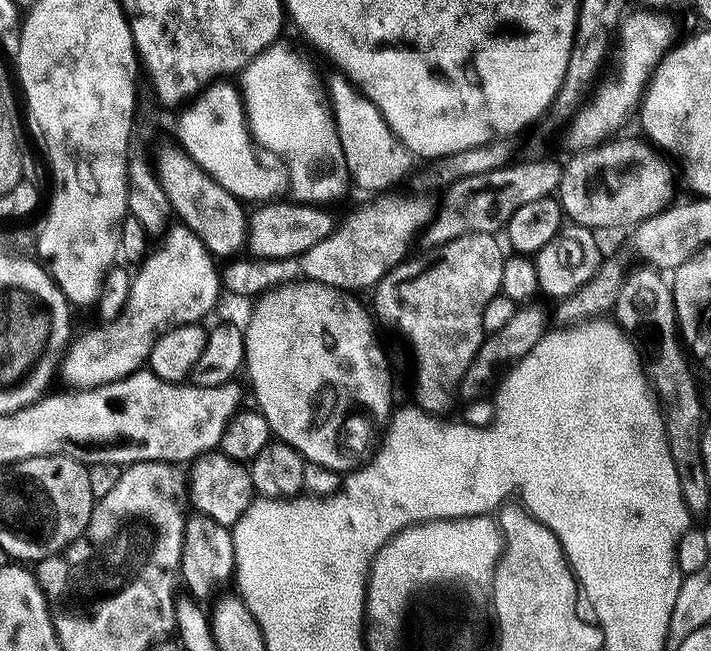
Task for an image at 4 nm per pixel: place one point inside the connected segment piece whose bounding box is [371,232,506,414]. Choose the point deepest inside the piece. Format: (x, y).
(436, 302)

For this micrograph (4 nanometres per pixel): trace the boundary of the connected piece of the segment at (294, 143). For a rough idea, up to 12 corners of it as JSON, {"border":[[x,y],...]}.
{"border":[[284,42],[238,79],[253,141],[291,199],[350,192],[336,118]]}

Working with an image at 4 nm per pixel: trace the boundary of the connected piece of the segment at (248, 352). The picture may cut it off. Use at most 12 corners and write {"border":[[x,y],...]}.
{"border":[[257,295],[246,373],[271,435],[339,474],[394,411],[355,295]]}

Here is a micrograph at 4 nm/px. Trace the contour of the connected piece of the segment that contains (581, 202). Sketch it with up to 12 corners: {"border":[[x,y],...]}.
{"border":[[647,139],[577,151],[560,206],[582,228],[635,226],[673,203]]}

